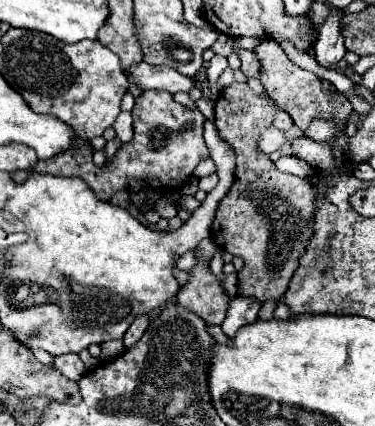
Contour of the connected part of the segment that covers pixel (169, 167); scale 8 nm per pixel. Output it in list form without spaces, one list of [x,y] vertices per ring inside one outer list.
[[[144,91],[132,109],[134,117],[134,137],[124,143],[116,155],[106,161],[104,167],[96,167],[92,163],[92,145],[88,141],[76,139],[68,151],[62,151],[50,159],[38,161],[34,171],[64,175],[64,177],[80,177],[84,179],[92,191],[102,201],[110,201],[110,197],[128,187],[128,179],[156,179],[164,189],[174,191],[184,187],[184,183],[192,177],[192,171],[202,159],[208,159],[208,147],[204,143],[204,115],[198,109],[188,109],[172,99],[166,91]]]

